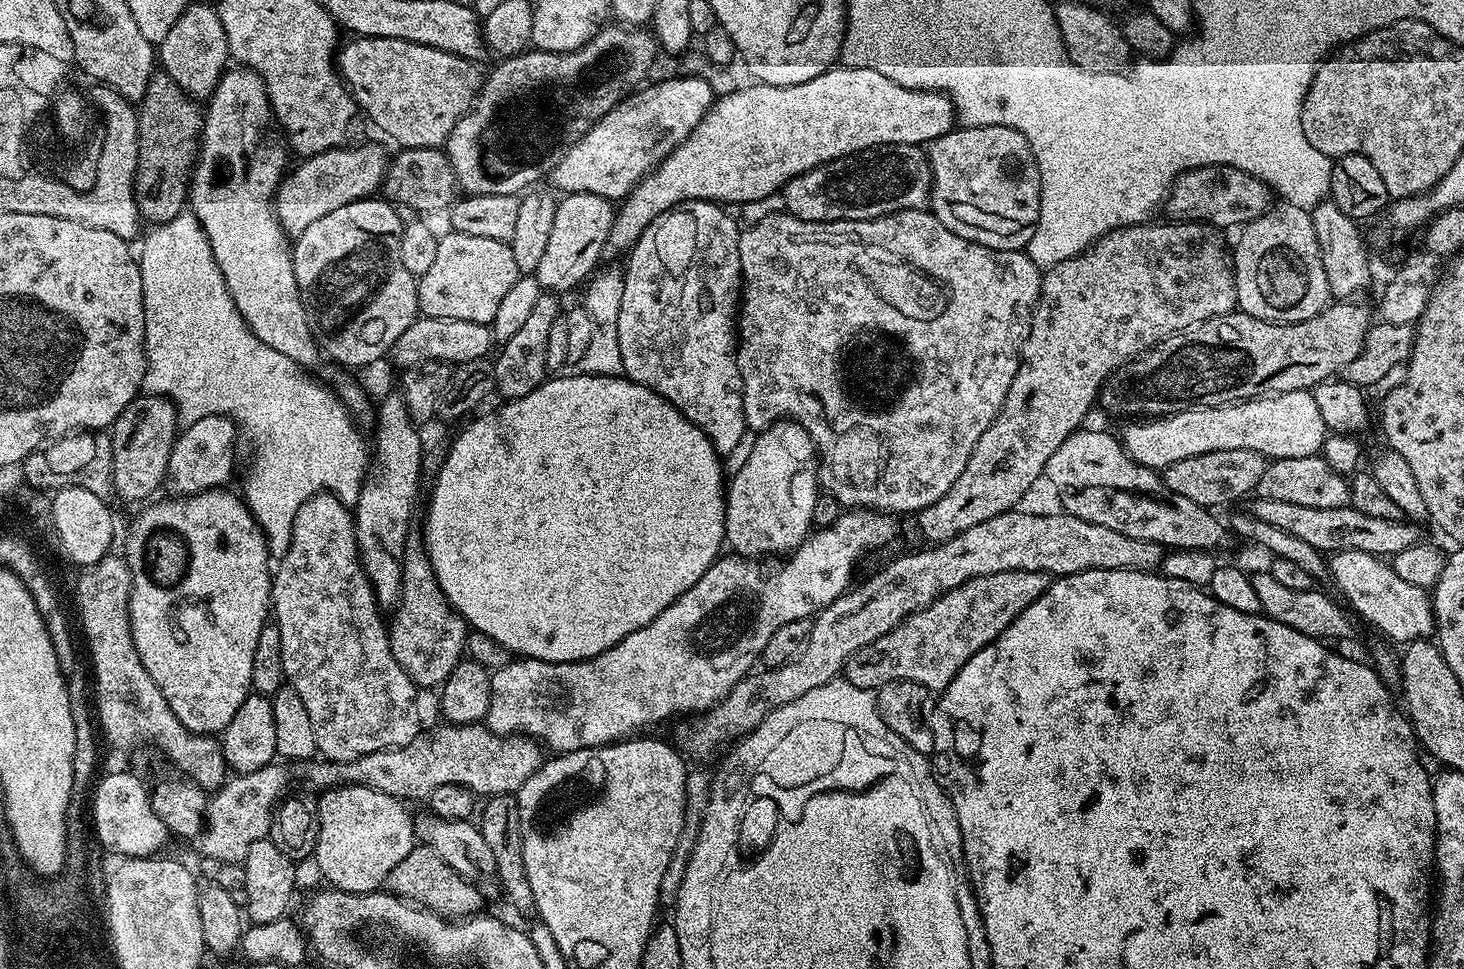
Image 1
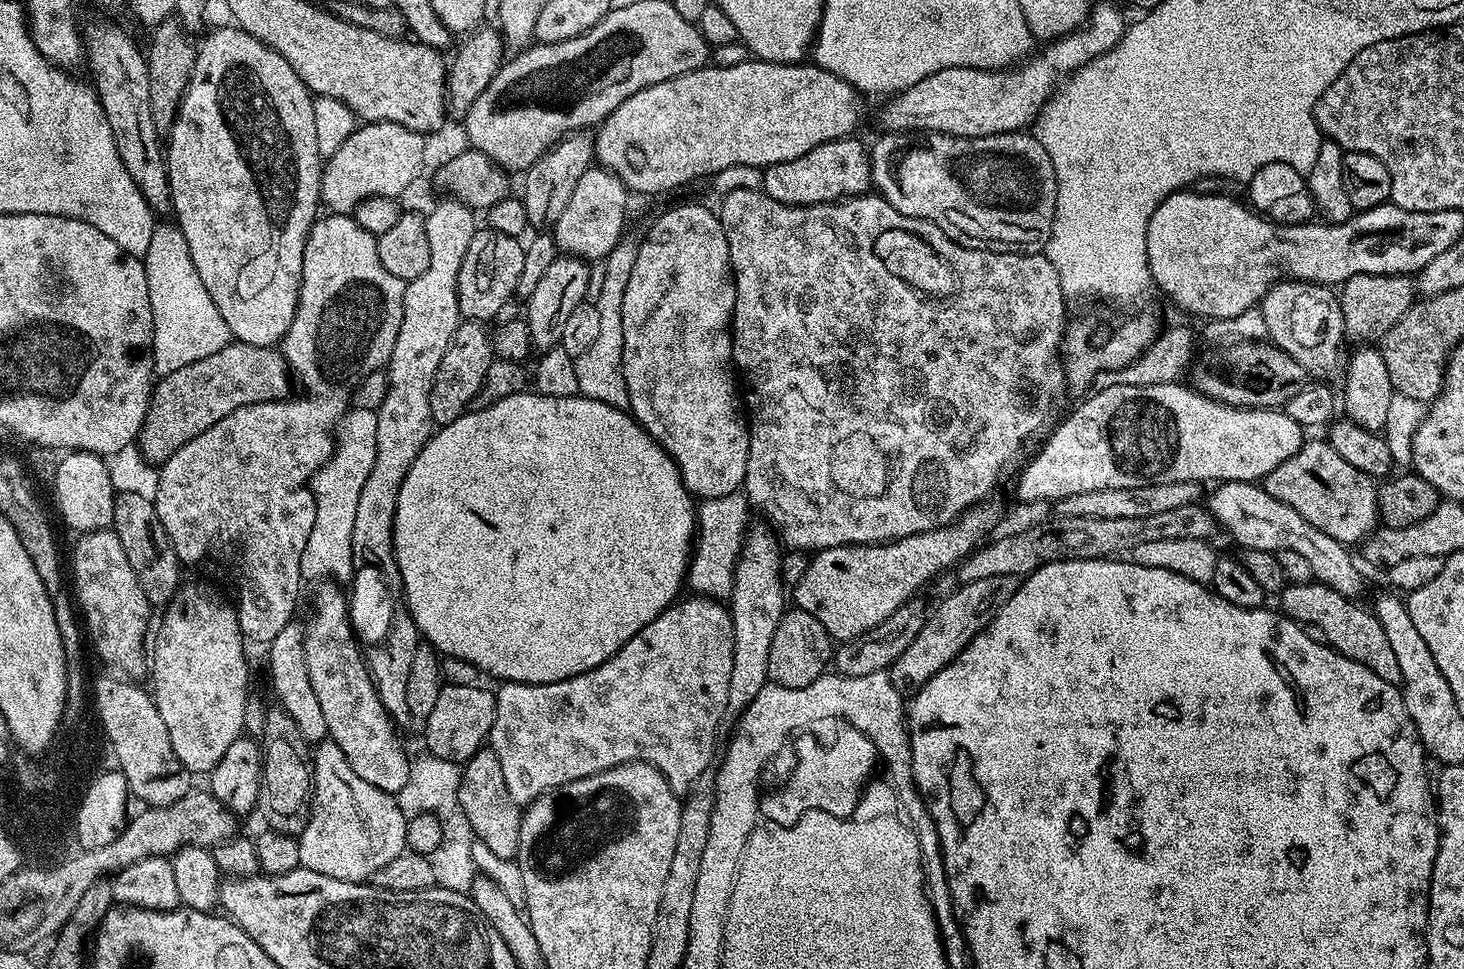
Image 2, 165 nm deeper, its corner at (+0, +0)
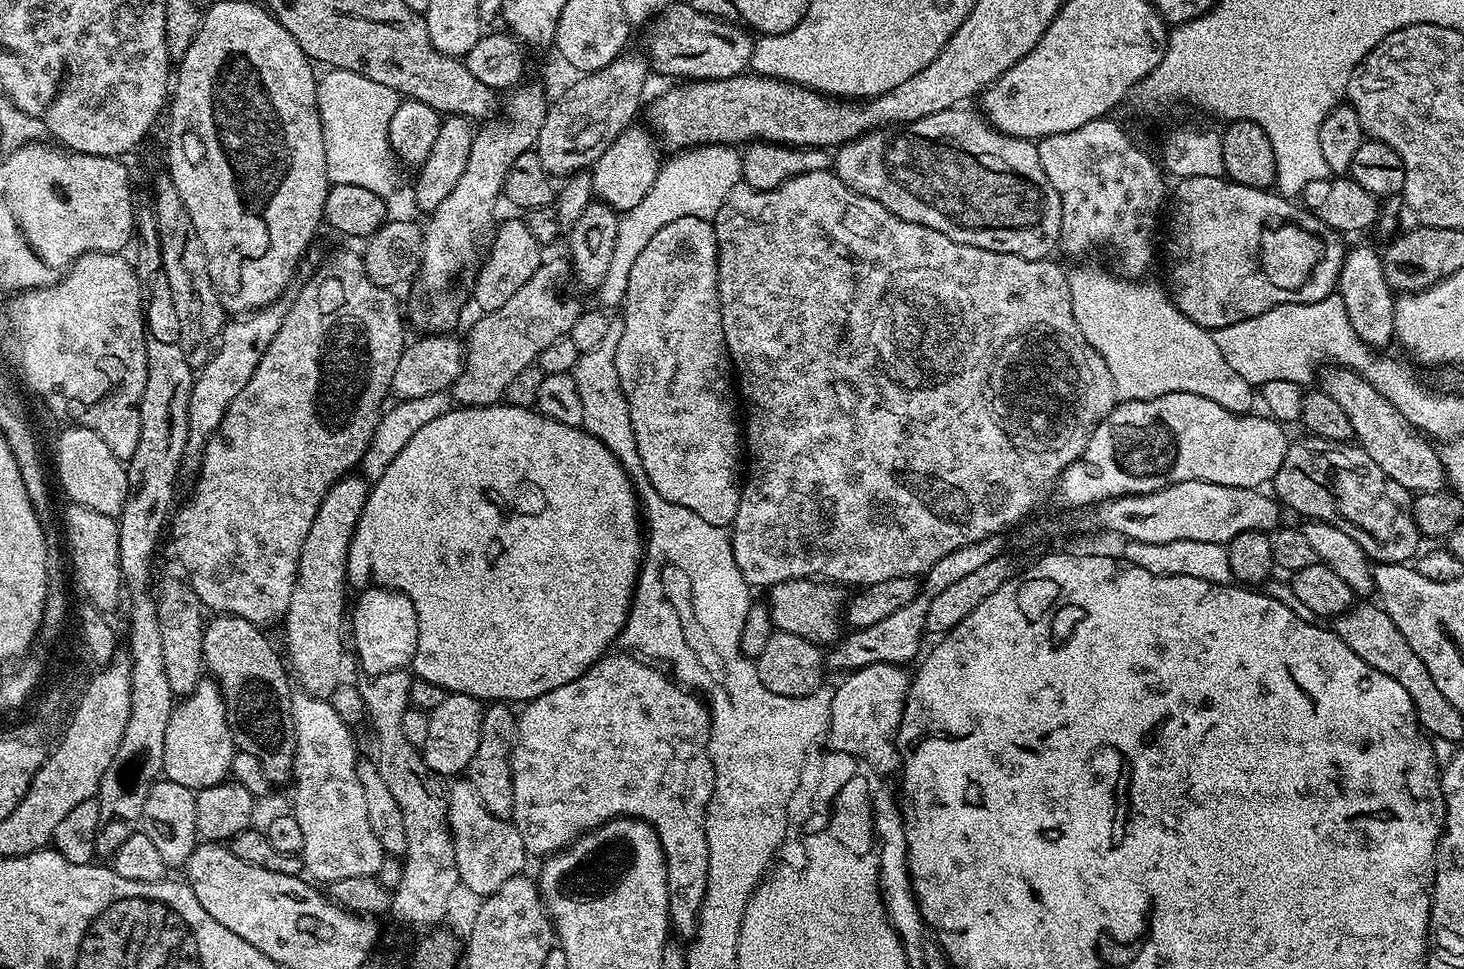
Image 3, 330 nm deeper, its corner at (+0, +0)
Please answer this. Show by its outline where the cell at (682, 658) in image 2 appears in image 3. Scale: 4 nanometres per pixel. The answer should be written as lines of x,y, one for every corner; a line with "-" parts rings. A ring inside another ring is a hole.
635,654
612,655
601,656
600,661
593,668
586,670
578,678
574,678
574,682
566,682
566,686
558,686
558,690
550,690
538,698
529,700
521,707
524,709
519,709
516,721
516,740
518,742
512,744
514,810
510,819
515,824
518,834
522,834
524,849
532,858
536,858
536,856
547,858
554,852
561,852
579,836
591,833
593,830
603,829
607,820
615,820
617,816
631,816
637,820
644,820
658,834
664,851
664,861
668,867
668,919
671,931
675,935
677,932
680,936
692,938
696,935
696,923
700,920
700,907
706,894
706,878
708,877
708,843
704,823
716,777
712,756
708,753
712,714
707,703
695,691
677,684
667,671
661,670
655,663

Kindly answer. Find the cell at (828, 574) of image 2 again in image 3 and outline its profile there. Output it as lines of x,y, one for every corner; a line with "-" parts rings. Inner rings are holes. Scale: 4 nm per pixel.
811,577
806,579
788,579
786,582
773,584
769,589
768,605
771,614
773,627
780,632
797,634
799,637
806,638
808,641
828,646
839,639
838,616
843,613
846,596
843,596
843,589
832,582
817,580

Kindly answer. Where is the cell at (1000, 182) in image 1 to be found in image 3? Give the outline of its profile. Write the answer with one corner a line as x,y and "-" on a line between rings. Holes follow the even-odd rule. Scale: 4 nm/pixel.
957,106
955,108
947,108
942,110
938,114
930,114
926,118
918,118
914,122
909,124
898,124
895,126
889,126
886,128
877,128
874,132
868,132
865,136
860,136
856,140
850,141
849,144
842,144
834,152
834,171
836,177
846,185
850,190
854,190
858,194
862,194
866,198
870,198
874,202
878,202
885,208
890,214
894,214
898,218
902,218
906,222
914,222
918,226
926,226
930,230
938,230
942,234
946,234
946,238
950,238
954,242
962,242
963,244
969,244
970,246
978,246
982,250
994,250
995,252
1005,252
1006,254
1014,254
1015,256
1021,256
1027,260
1046,260
1053,255
1052,251
1057,251
1060,242
1060,231
1062,230
1062,202
1058,198
1058,190
1054,190
1054,186
1050,182
1050,178
1046,178
1046,170
1042,170
1042,158
1038,158
1038,150
1036,144
1031,140
1023,140
1022,138
1014,138
1013,136
1007,136
1004,132
999,132
997,128
992,127
987,120
983,119
979,111
973,110
973,112
967,112
967,107

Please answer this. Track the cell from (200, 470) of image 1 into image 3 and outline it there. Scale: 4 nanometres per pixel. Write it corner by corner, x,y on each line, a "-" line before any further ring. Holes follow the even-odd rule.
336,252
304,285
300,288
300,293
296,296
296,301
291,301
286,318
282,322
282,326
278,330
278,334
274,334
274,342
270,342
270,346
266,350
266,354
262,354
262,358
258,362
258,366
254,370
254,374
250,374
250,382
246,382
246,386
242,386
242,390
238,393
238,398
234,398
234,402
230,402
230,406
226,410
226,414
222,418
222,422
218,426
216,433
204,443
204,451
200,454
200,466
198,475
200,477
196,480
196,485
192,488
192,497
185,502
184,505
175,509
174,515
170,520
170,534
172,530
172,548
176,551
176,556
180,559
180,564
184,567
183,575
186,577
187,583
190,585
194,594
198,594
201,605
205,609
211,610
216,614
223,614
226,616
237,616
238,618
246,618
246,622
251,624
258,624
261,626
269,626
275,622
283,621
285,614
288,612
290,606
290,594
294,590
294,582
296,581
296,571
298,570
298,558
302,554
302,542
306,542
306,533
310,531
310,526
314,526
314,514
318,514
318,506
322,506
322,498
326,498
328,491
332,489
332,485
342,476
349,475
353,471
352,468
361,463
364,458
364,451
372,444
374,438
374,430
376,424
382,415
382,409
385,407
384,399
389,399
390,389
392,386
392,379
394,378
394,369
398,366
398,358
404,353
406,347
406,339
404,340
404,324
406,328
406,320
400,317
400,308
396,305
396,300
389,289
382,286
374,286
374,282
370,282
370,278
364,269
364,261
359,255
356,256
352,252

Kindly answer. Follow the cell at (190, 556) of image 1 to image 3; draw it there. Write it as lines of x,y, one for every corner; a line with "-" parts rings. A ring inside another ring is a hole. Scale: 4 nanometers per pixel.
211,678
201,679
200,685
172,709
170,726
166,726
163,775
178,782
178,786
193,790
225,783
232,771
232,743
234,737
226,718
220,686

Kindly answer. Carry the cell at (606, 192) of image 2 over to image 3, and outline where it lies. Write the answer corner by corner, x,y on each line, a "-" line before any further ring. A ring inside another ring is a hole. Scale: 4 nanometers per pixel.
629,126
610,142
609,148
598,158
590,171
592,174
592,194
597,201
609,204
617,214
630,211
642,202
650,191
650,186
658,177
662,157
656,153
657,141
647,127

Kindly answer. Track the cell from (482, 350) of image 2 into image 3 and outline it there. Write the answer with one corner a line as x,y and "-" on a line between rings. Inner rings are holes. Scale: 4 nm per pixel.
563,255
545,259
534,270
530,282
518,286
514,295
493,312
483,313
480,321
468,332
464,350
464,369
452,384
450,395
457,405
466,408
485,408
504,400
506,386
522,370
539,361
542,350
550,342
558,342
569,335
581,309
564,297
570,284
570,264

